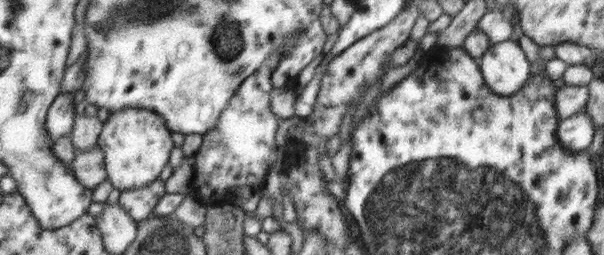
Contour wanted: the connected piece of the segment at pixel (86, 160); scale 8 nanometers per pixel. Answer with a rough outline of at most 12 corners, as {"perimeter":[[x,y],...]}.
{"perimeter":[[101,146],[77,150],[77,180],[95,190],[109,178]]}

